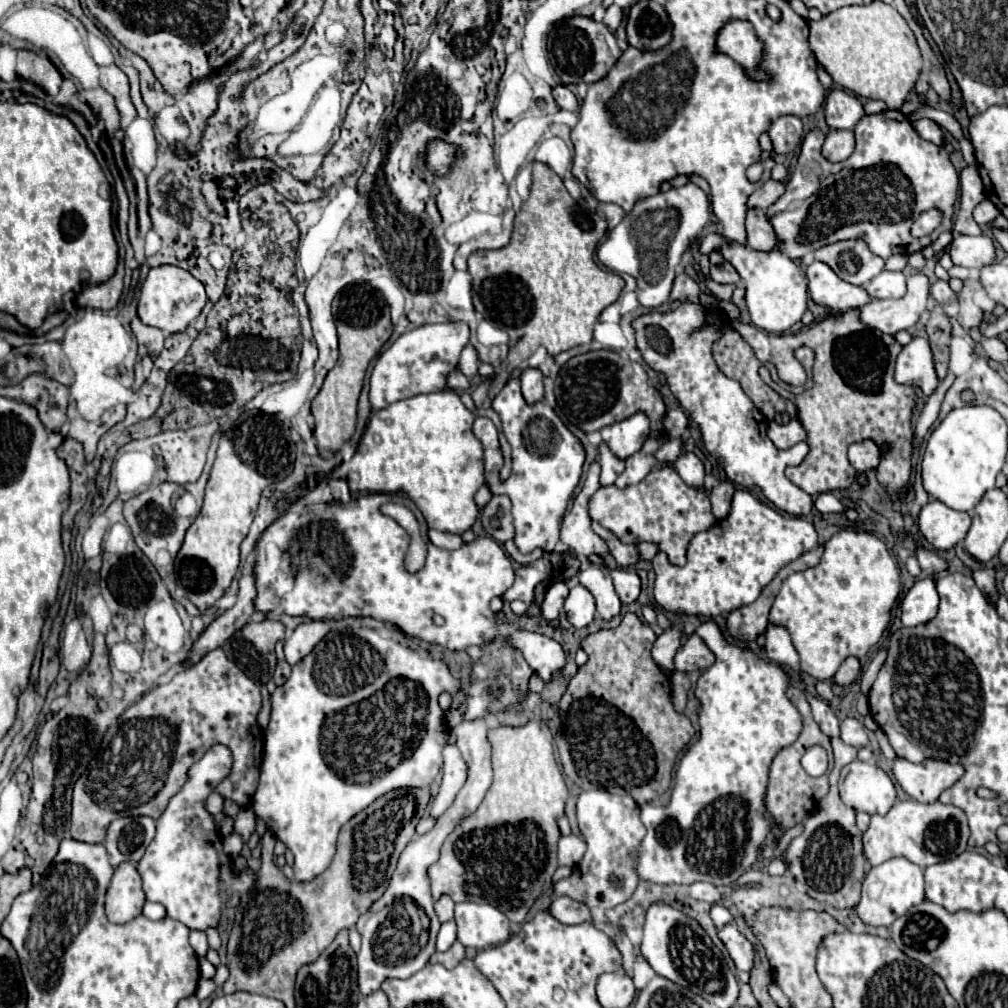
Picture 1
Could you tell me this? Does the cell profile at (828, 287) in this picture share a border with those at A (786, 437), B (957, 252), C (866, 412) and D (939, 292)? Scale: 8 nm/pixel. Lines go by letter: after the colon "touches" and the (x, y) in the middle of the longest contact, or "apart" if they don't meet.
A: apart
B: apart
C: touches (845, 311)
D: apart

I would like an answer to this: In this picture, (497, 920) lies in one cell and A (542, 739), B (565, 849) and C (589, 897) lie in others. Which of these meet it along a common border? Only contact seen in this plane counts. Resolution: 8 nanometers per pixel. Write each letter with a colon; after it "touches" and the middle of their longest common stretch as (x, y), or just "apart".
A: touches (491, 905)
B: apart
C: apart

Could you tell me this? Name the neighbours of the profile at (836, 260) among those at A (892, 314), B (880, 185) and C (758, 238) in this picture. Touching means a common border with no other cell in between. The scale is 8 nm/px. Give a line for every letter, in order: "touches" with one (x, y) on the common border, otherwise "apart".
A: apart
B: touches (850, 239)
C: apart

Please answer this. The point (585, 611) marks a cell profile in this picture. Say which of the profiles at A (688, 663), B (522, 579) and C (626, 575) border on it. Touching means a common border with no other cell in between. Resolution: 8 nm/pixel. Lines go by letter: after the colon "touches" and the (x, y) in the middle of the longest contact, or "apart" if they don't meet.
A: apart
B: apart
C: apart

